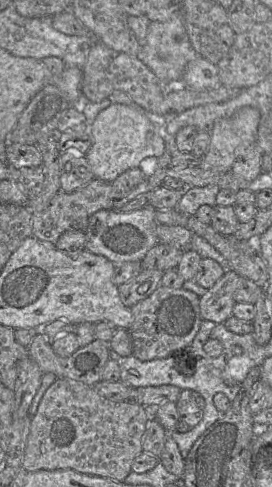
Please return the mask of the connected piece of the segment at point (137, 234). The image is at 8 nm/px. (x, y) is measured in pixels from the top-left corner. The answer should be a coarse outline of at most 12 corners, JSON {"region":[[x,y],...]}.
{"region":[[155,210],[90,216],[85,249],[141,261],[158,242]]}

